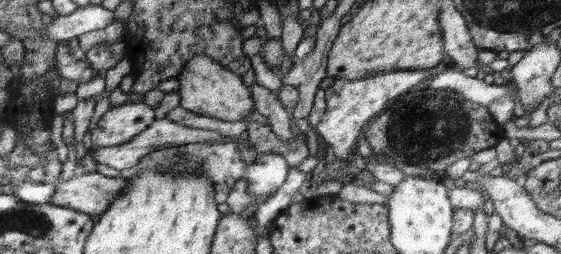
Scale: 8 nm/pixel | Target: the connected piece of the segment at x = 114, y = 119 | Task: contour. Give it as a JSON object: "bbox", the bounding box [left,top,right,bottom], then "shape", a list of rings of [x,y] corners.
{"bbox":[90,99,156,147],"shape":[[[131,99],[121,105],[112,106],[104,116],[92,125],[90,136],[94,147],[120,146],[130,142],[145,131],[156,119],[155,109],[146,103]]]}

